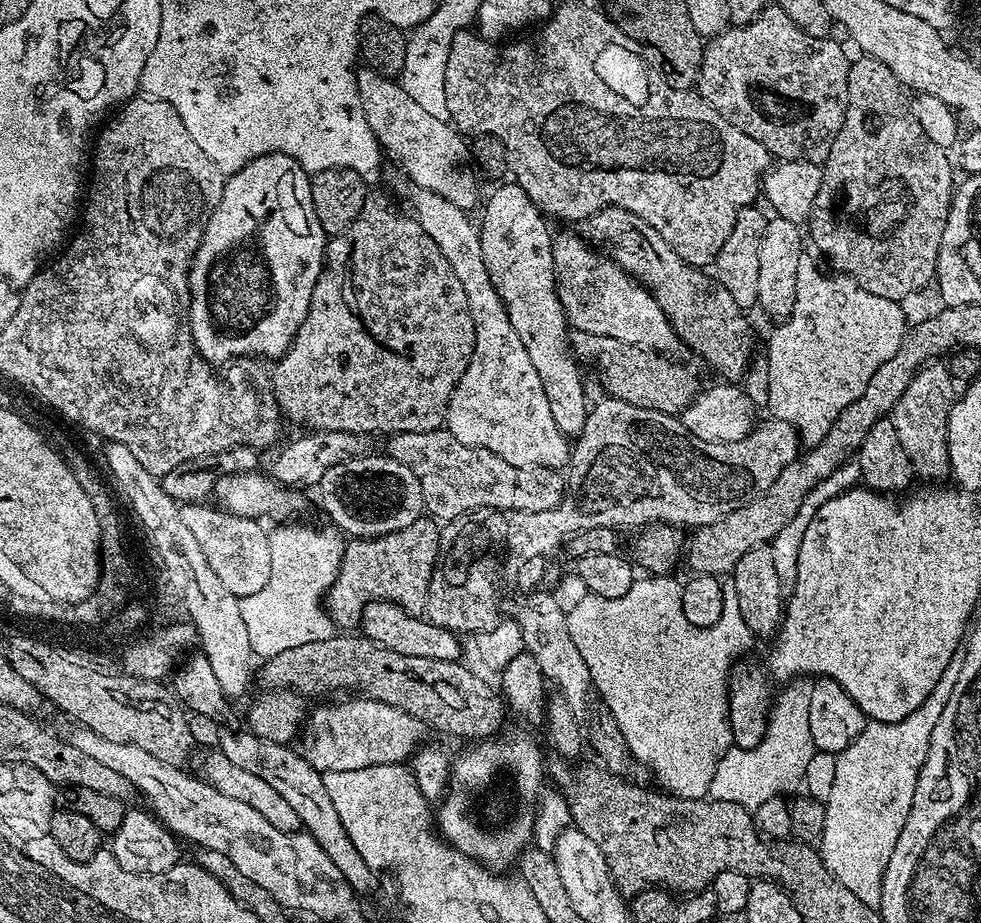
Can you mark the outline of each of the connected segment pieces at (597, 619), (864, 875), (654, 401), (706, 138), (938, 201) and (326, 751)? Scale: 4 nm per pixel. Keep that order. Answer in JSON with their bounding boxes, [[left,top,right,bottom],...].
[[566,575,754,800],[818,659,960,905],[568,331,698,416],[445,4,770,269],[806,55,954,302],[298,698,426,772]]

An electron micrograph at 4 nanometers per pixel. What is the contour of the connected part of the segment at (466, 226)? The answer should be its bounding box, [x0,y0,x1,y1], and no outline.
[411,190,570,469]

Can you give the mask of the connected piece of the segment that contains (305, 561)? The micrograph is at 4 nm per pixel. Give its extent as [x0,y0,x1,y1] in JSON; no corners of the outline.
[239,522,346,658]

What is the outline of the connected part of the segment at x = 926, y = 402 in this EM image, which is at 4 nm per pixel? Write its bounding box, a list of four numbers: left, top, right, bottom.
[890,362,957,482]

